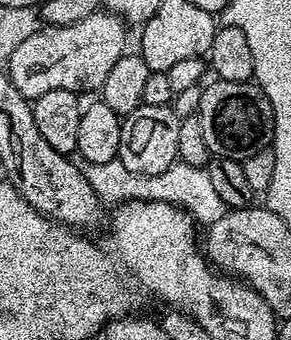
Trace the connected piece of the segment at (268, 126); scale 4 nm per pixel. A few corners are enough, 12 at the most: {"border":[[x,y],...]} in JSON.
{"border":[[256,82],[204,84],[196,112],[210,156],[242,160],[273,142]]}

